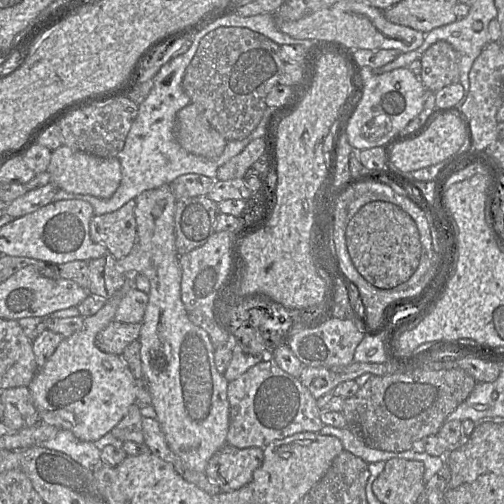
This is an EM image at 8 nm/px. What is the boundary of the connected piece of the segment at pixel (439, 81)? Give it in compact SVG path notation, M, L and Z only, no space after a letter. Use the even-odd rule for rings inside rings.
M437 41L424 52L420 60L419 78L429 91L437 92L459 82L459 54L450 43Z

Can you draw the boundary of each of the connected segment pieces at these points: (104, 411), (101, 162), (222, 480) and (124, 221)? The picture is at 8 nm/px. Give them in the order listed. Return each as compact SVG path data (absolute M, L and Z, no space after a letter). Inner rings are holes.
M134 279L124 286L96 314L84 318L83 327L64 337L45 365L38 369L28 385L39 420L68 430L86 442L96 442L109 433L134 404L138 381L121 356L101 351L95 343L99 331L114 321L121 298L132 288Z
M62 145L52 151L47 171L50 183L73 194L86 194L100 199L111 198L118 189L122 174L121 165L117 157L100 158L82 151L73 150Z
M227 443L210 458L205 473L222 492L231 492L251 482L263 459L261 448L239 449Z
M131 199L120 209L94 215L90 221L92 241L104 245L116 260L126 257L136 241L135 206Z

